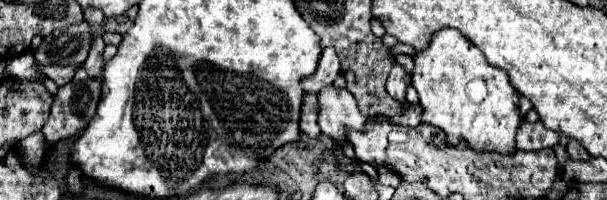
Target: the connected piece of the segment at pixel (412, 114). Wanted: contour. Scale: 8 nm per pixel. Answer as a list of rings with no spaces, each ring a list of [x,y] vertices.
[[[410,107],[410,109],[408,109],[404,115],[394,117],[392,121],[394,121],[394,123],[408,125],[408,127],[416,127],[416,125],[420,125],[420,115],[422,115],[422,113],[416,113],[416,107]]]

